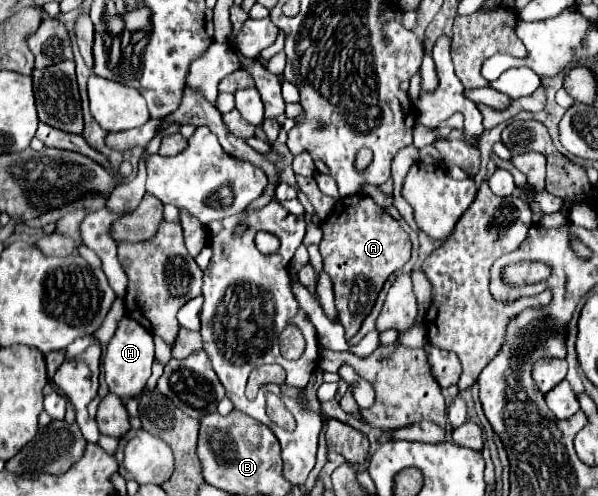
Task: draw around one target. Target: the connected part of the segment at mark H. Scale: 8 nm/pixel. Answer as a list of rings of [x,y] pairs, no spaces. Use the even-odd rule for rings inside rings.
[[[123,317],[119,321],[119,327],[115,331],[115,335],[111,337],[111,341],[107,343],[107,351],[105,351],[105,359],[103,359],[103,367],[105,367],[105,381],[109,385],[109,391],[119,395],[121,399],[129,399],[129,397],[137,397],[147,379],[151,377],[151,365],[153,365],[153,337],[151,333],[137,323],[131,317]]]

